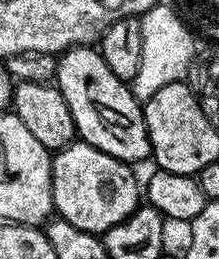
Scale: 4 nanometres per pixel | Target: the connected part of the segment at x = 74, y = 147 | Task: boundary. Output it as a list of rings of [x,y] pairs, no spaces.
[[[75,141],[63,147],[53,156],[52,170],[54,208],[76,229],[105,233],[133,215],[140,206],[140,183],[130,172],[133,171],[131,164],[96,149],[91,143]]]

